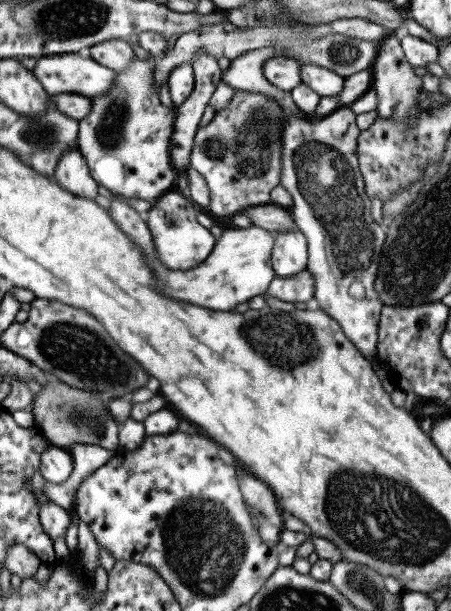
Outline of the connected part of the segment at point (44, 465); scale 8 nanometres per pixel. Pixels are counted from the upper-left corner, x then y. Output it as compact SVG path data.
M50 445L40 453L39 473L50 485L64 482L73 468L68 450Z

